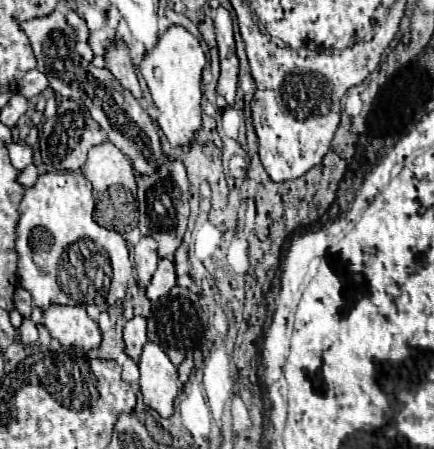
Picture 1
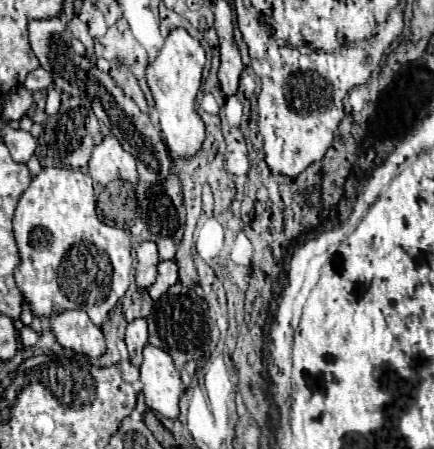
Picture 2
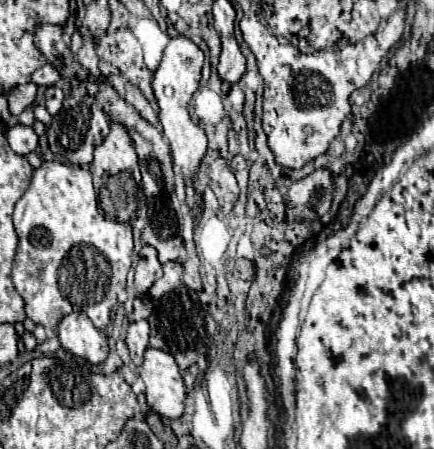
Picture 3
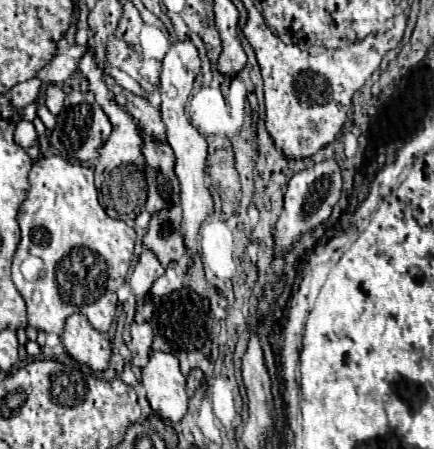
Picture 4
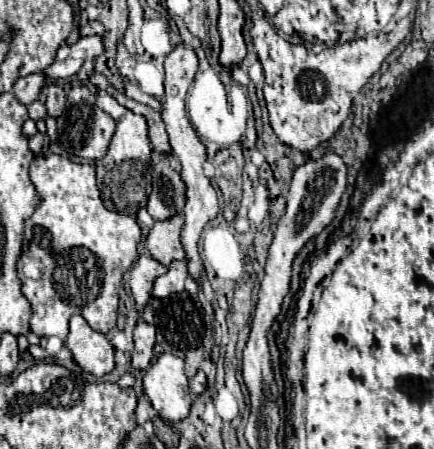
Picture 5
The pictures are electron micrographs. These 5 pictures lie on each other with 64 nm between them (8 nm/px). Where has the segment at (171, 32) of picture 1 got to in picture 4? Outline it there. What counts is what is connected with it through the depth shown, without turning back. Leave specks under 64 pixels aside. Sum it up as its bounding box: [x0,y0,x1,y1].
[160,40,214,264]

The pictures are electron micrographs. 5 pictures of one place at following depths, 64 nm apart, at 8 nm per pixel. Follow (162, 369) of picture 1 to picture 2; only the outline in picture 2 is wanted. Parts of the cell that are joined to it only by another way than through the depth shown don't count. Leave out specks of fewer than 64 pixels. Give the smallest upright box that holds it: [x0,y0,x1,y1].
[140,344,184,418]

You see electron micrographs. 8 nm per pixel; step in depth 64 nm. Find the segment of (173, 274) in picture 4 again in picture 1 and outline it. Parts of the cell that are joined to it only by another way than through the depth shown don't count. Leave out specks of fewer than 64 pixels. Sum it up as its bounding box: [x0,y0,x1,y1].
[146,260,176,300]

